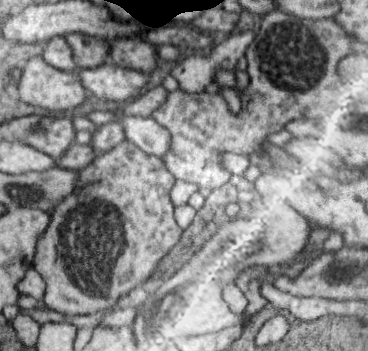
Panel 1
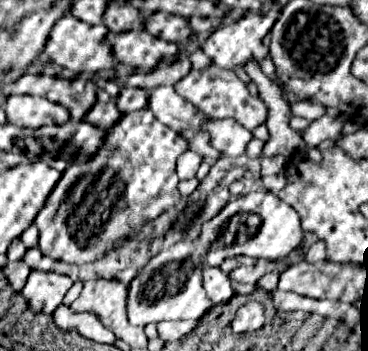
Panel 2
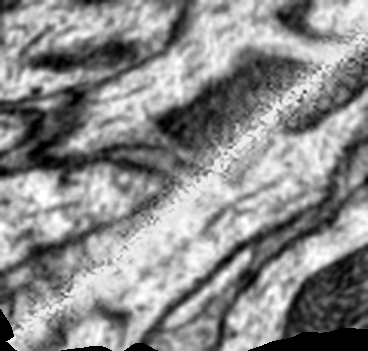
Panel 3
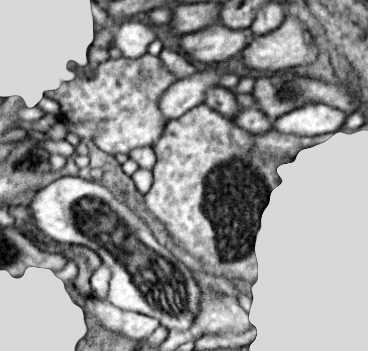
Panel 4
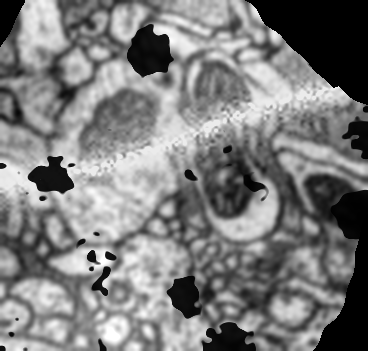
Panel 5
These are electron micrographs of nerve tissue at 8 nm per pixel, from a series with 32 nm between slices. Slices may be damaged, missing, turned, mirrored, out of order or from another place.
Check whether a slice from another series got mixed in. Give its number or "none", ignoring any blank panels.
3

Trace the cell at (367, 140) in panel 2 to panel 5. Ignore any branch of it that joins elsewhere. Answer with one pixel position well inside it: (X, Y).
(292, 310)

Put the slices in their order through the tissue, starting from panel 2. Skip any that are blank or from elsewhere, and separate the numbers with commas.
2, 1, 4, 5

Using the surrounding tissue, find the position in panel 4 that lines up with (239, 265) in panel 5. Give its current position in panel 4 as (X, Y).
(48, 158)

